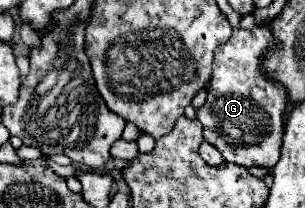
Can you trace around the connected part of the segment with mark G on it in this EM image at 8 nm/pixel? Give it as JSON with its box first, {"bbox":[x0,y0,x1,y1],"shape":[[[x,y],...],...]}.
{"bbox":[196,26,288,170],"shape":[[[254,26],[252,30],[234,30],[232,38],[214,52],[208,98],[204,106],[196,110],[196,118],[204,126],[204,140],[218,148],[226,162],[244,168],[258,166],[272,170],[280,158],[288,94],[286,88],[268,78],[262,68],[264,52],[278,48],[278,44],[278,38],[268,26]]]}

